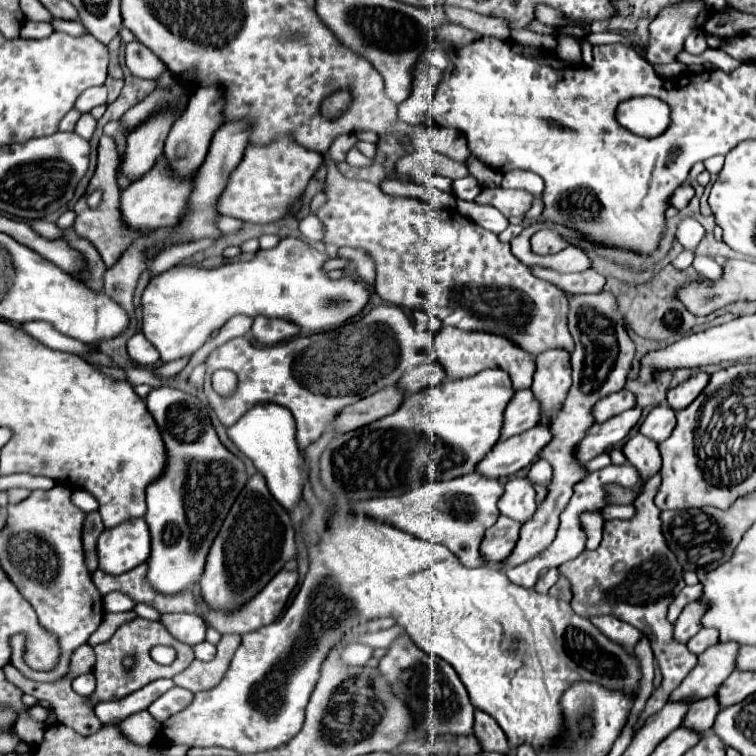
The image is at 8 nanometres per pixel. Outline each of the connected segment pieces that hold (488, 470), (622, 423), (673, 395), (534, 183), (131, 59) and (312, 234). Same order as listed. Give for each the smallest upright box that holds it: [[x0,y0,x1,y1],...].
[[477,425,553,477],[577,407,641,461],[667,371,709,411],[501,169,543,195],[125,41,165,79],[299,213,325,241]]

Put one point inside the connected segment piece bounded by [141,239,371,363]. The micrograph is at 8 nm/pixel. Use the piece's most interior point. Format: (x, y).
(183, 306)

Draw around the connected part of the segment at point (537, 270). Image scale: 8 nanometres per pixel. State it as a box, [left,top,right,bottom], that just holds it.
[529,265,605,293]

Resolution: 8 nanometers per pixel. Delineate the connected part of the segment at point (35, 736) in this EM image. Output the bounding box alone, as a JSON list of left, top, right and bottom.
[15,709,45,745]

